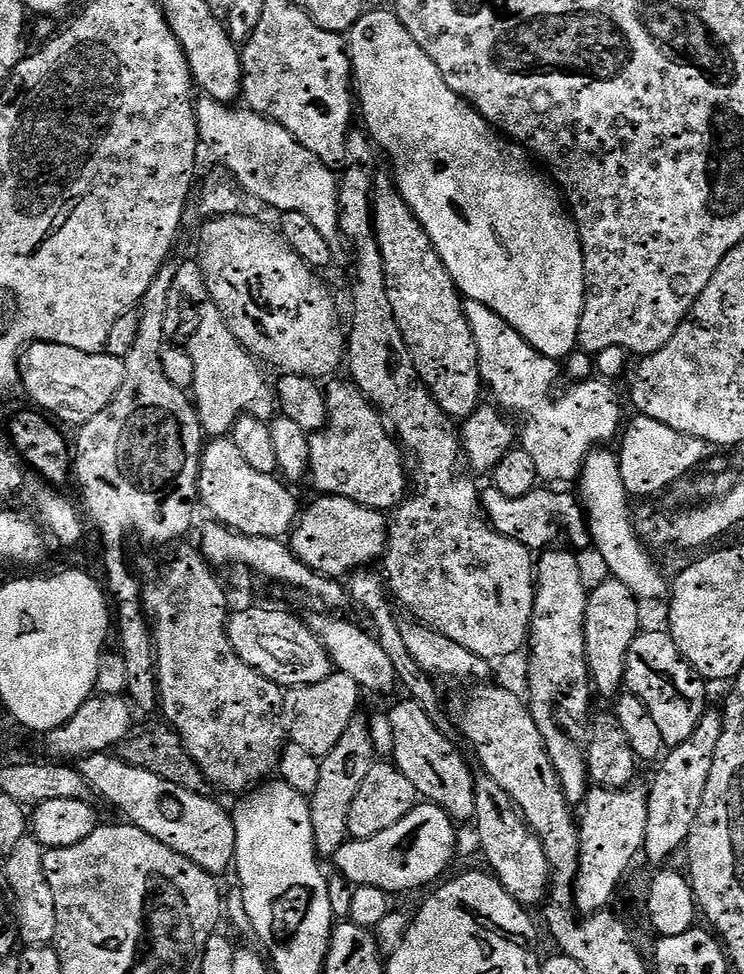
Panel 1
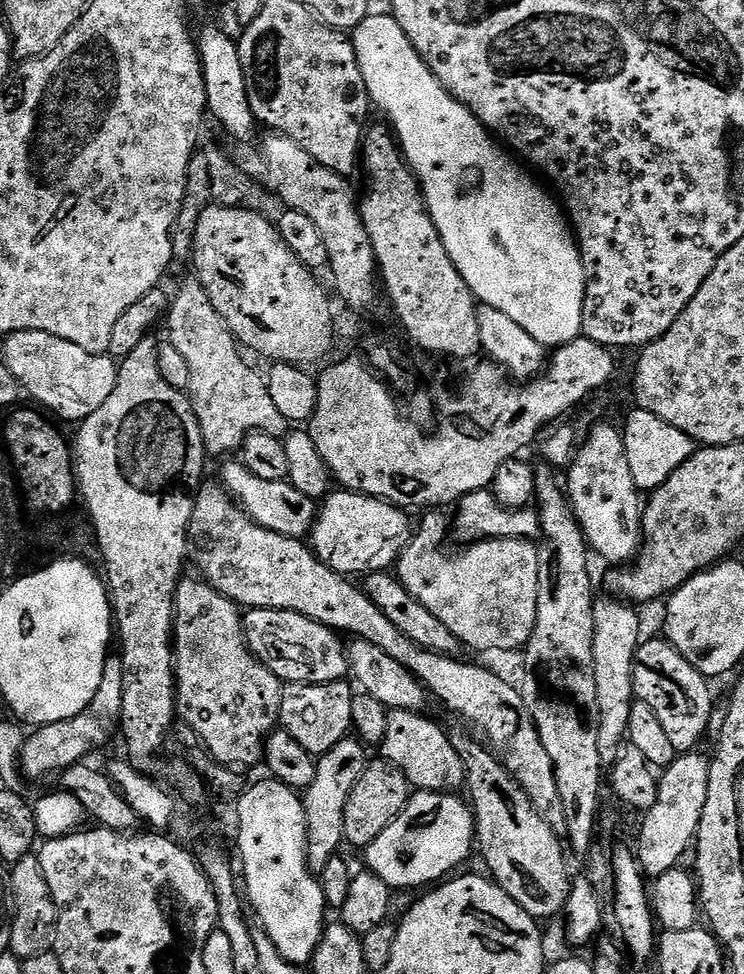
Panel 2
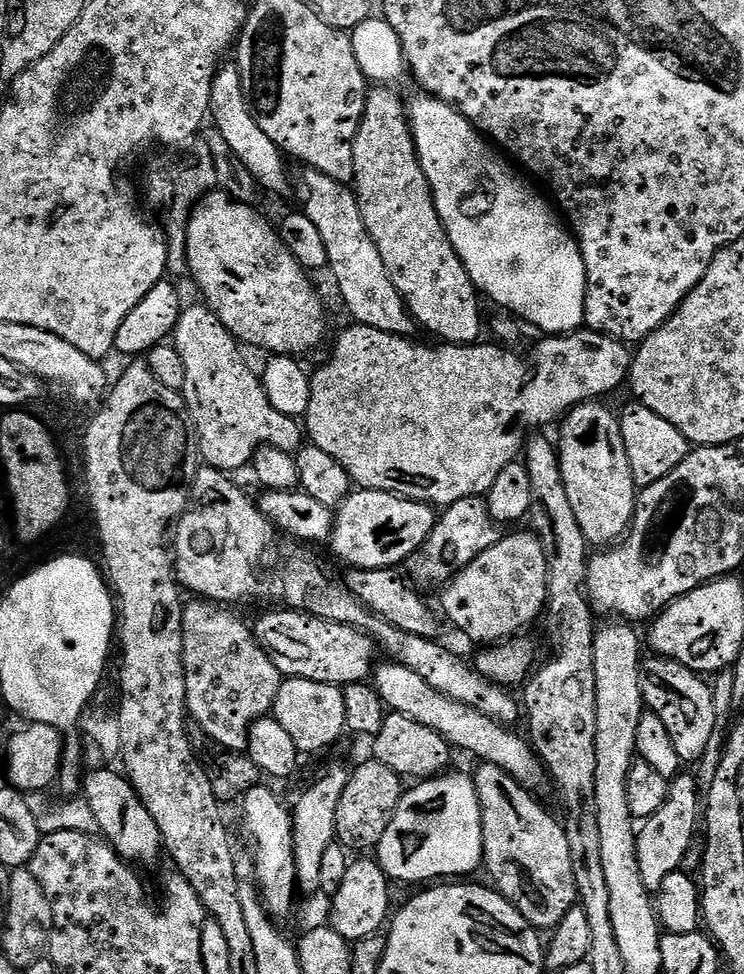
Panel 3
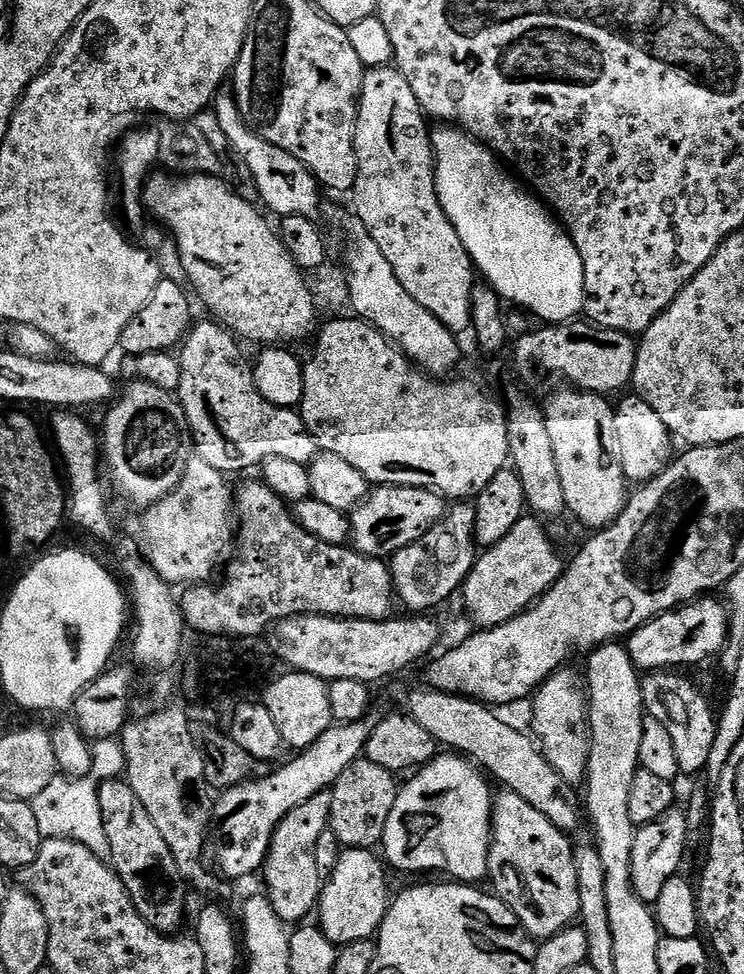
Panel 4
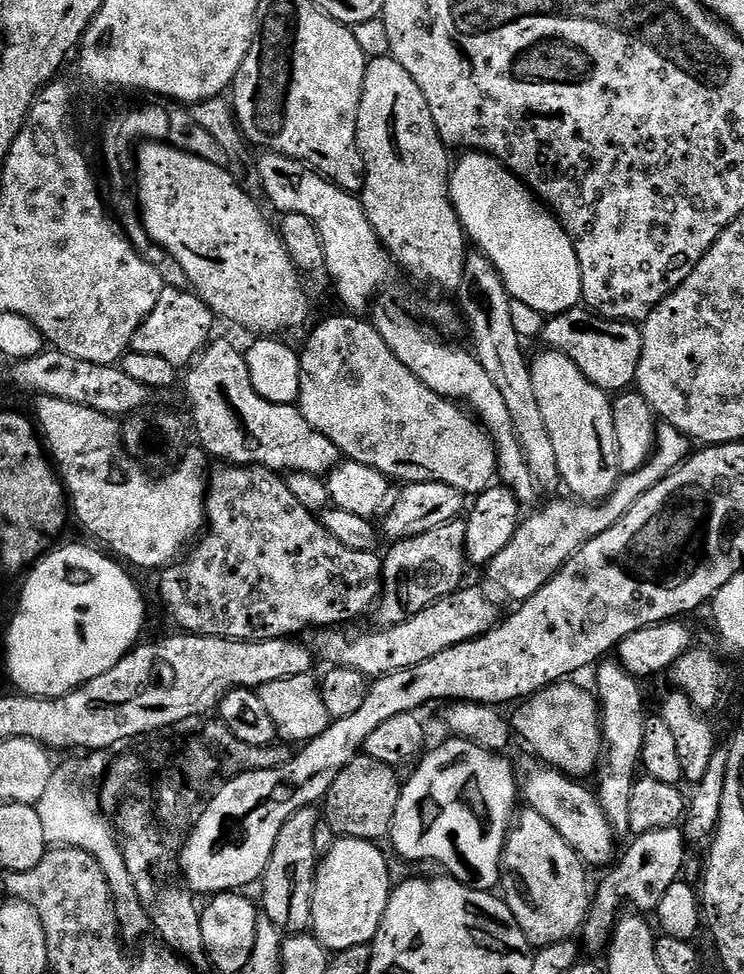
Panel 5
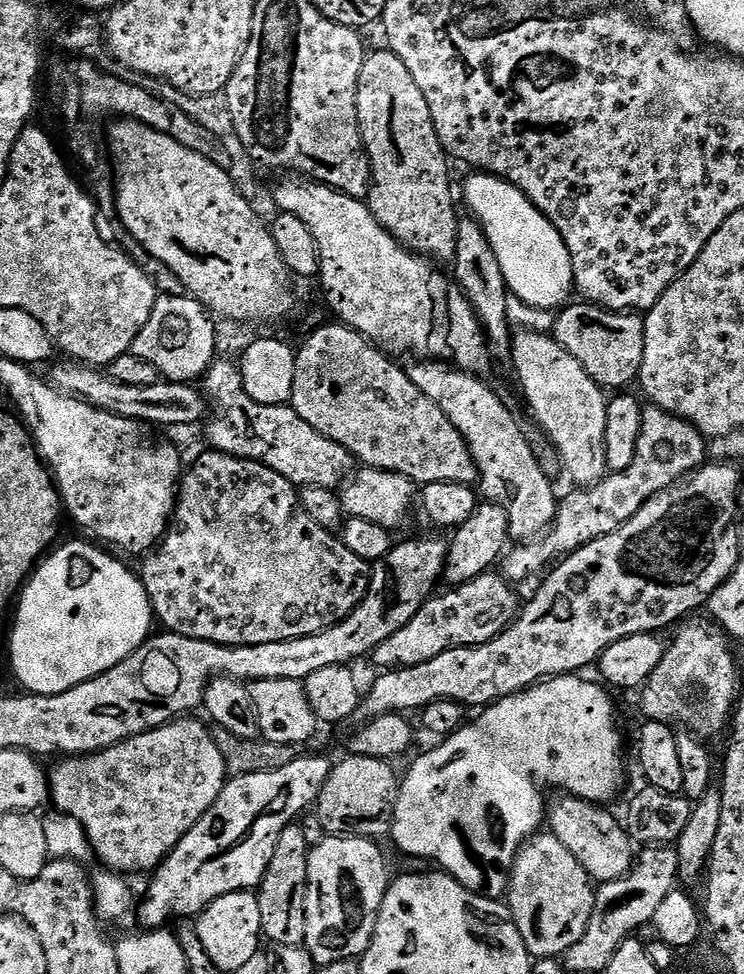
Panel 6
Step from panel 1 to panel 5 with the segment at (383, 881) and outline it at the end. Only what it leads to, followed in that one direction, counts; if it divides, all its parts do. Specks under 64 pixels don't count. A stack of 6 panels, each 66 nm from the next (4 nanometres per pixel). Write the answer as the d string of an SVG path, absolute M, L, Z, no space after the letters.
M448 738L441 748L430 752L415 765L416 773L403 781L390 841L402 859L433 860L441 864L448 871L445 873L459 884L479 892L492 892L501 883L504 846L518 812L518 785L513 765L508 765L503 755L487 752L469 740L459 738Z

